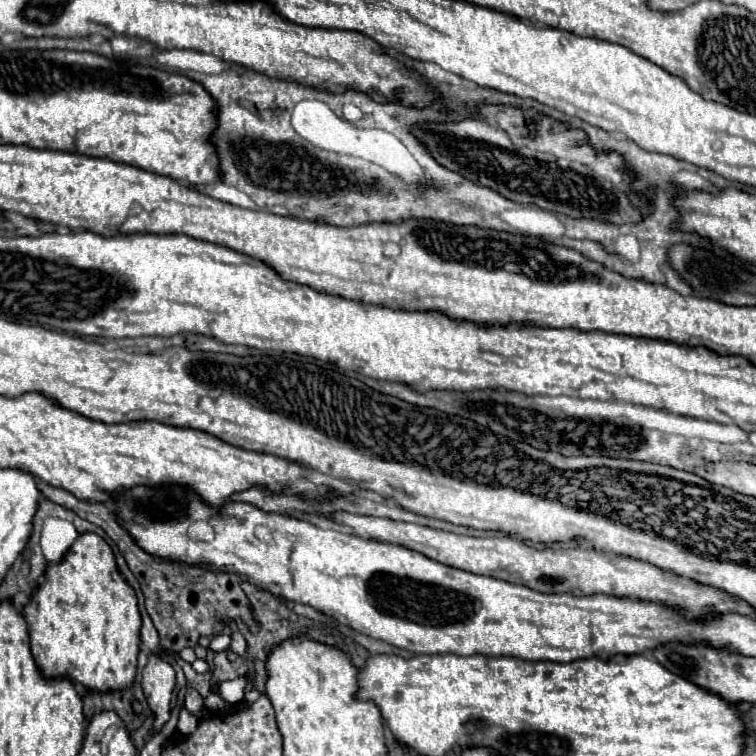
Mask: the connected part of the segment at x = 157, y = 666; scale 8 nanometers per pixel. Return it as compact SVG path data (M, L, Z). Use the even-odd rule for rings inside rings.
M150 654L142 674L142 688L150 710L154 712L154 724L152 724L154 734L158 734L162 726L170 720L170 702L174 684L176 684L174 668L160 656Z

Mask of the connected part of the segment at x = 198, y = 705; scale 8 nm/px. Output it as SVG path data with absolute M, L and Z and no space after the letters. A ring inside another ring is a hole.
M188 688L188 690L186 690L186 702L184 702L184 706L186 706L192 714L196 714L196 712L200 712L200 710L204 708L204 698L202 698L194 688Z

